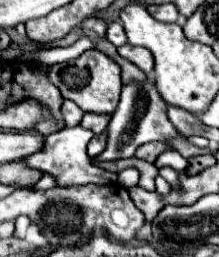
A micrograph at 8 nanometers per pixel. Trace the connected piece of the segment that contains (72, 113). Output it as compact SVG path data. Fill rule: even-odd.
M65 100L63 102L61 112L63 112L63 118L65 118L67 126L79 126L79 122L81 122L81 118L85 114L77 104L71 104L71 100Z

